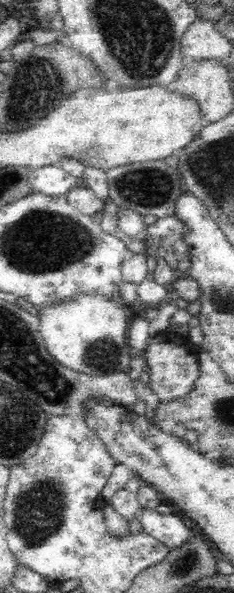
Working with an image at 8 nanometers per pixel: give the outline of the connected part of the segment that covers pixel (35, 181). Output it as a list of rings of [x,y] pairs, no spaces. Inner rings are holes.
[[[60,165],[31,169],[29,181],[32,192],[48,195],[67,194],[76,186],[76,179],[70,176]]]

